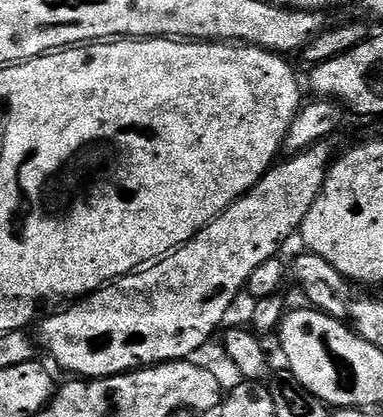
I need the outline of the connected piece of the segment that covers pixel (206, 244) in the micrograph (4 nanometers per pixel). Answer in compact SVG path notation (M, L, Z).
M332 141L317 142L311 148L307 148L298 154L289 154L284 160L278 161L271 169L263 175L253 187L237 201L232 202L214 222L209 222L201 231L196 234L187 244L183 244L178 250L171 254L166 254L164 258L146 265L144 268L127 274L123 278L111 282L107 286L102 286L100 290L94 290L92 294L86 294L84 298L74 301L70 310L65 310L62 314L53 314L50 318L42 317L41 322L41 338L39 337L39 346L42 351L45 350L62 366L65 370L70 370L70 375L76 376L78 379L86 378L110 378L116 374L126 374L128 370L139 370L143 366L158 366L161 362L180 362L189 360L194 357L196 350L201 350L209 342L209 337L217 330L217 325L224 320L229 314L229 309L237 302L237 297L243 294L248 287L251 272L255 272L255 268L259 268L259 264L263 264L266 260L278 257L282 252L281 245L288 240L289 237L296 235L301 229L303 220L307 216L307 212L311 212L311 204L315 204L315 200L319 196L319 192L325 183L325 177L329 175L329 167L334 161Z

